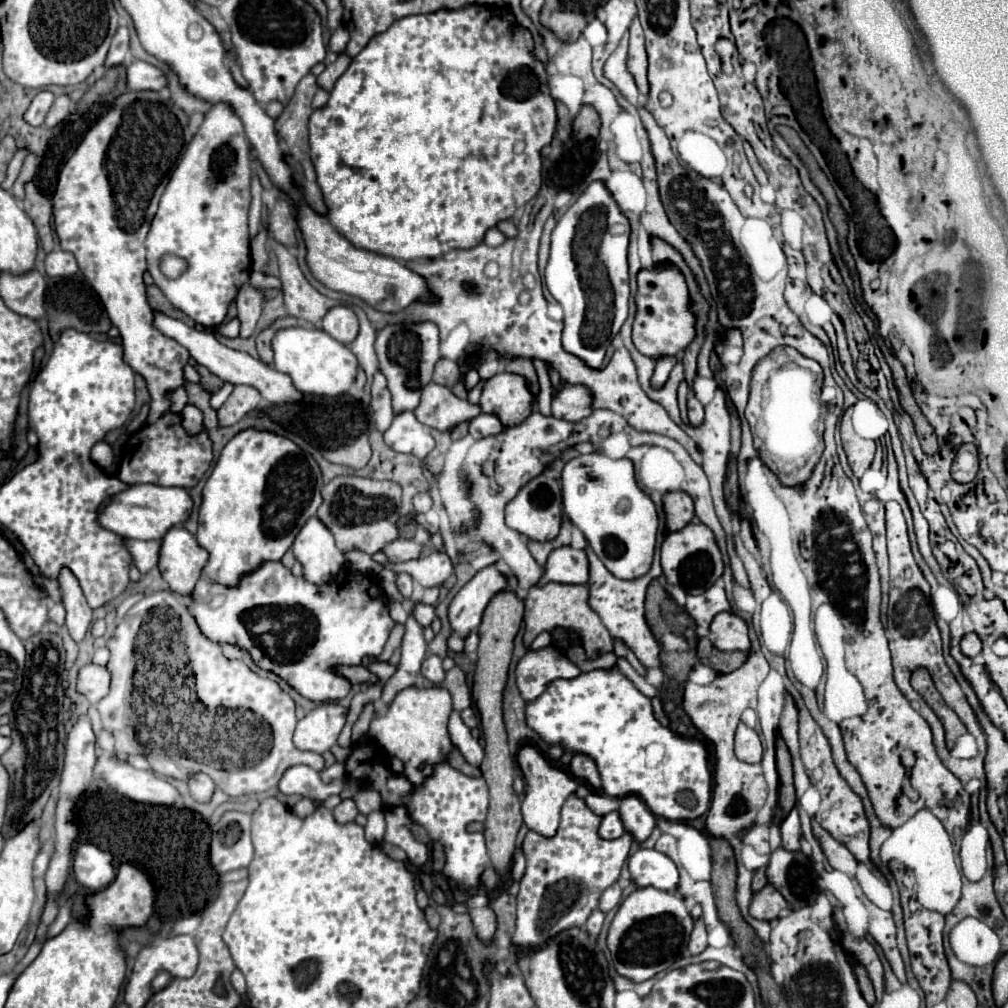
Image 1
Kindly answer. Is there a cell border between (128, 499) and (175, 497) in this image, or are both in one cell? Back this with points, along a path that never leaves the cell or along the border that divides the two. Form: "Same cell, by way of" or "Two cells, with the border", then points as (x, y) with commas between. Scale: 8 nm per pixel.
Same cell, by way of (141, 492)

